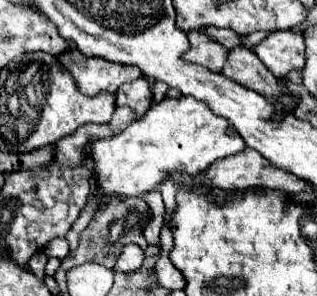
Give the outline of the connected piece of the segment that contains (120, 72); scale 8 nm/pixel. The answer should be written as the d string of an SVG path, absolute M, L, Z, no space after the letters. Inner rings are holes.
M69 47L59 55L59 61L75 77L75 83L85 95L99 95L101 91L115 93L123 81L135 81L139 69L127 69L127 65L115 65L99 57L83 57L77 47Z

